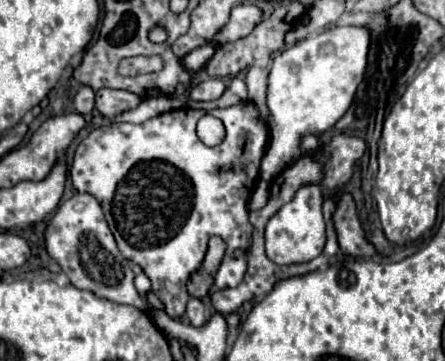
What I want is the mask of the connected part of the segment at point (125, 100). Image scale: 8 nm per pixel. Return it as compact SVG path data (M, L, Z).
M99 89L95 91L95 107L101 115L113 117L123 111L135 109L141 103L141 99L131 91L119 91L119 89Z

